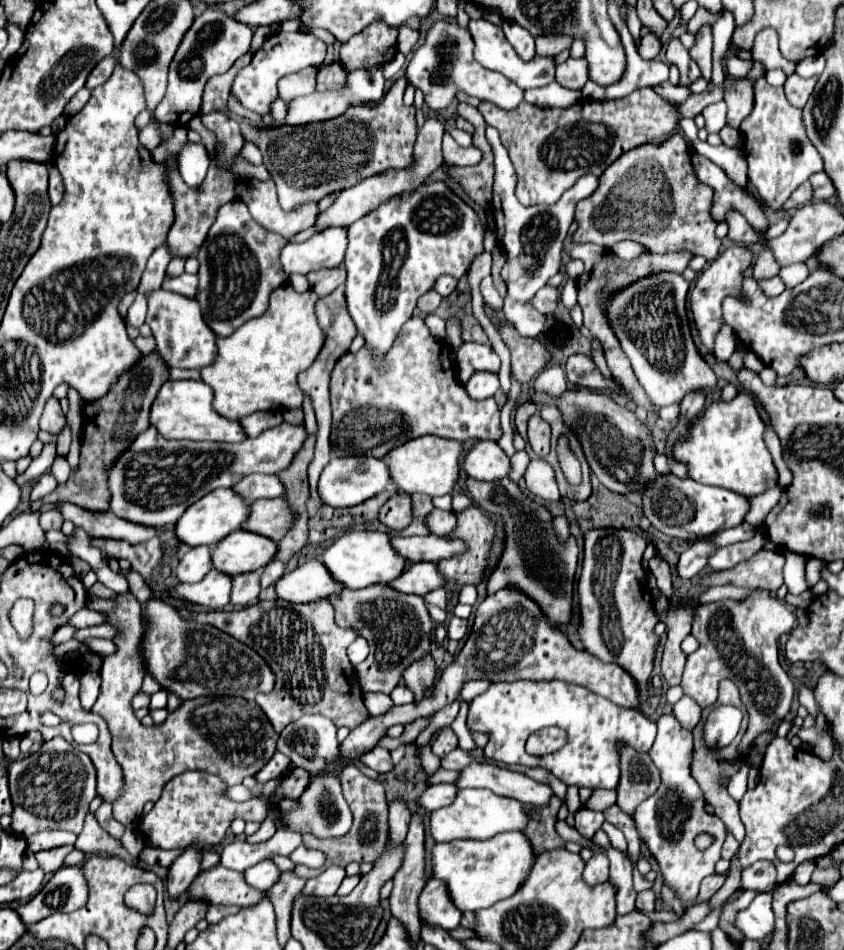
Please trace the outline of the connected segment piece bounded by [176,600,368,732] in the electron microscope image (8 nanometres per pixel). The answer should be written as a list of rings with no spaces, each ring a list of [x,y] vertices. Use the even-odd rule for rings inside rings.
[[[262,600],[254,606],[242,608],[238,612],[232,612],[232,610],[192,612],[188,608],[176,608],[176,610],[180,612],[182,618],[192,618],[194,622],[210,624],[210,626],[230,634],[232,638],[254,648],[260,656],[264,656],[268,660],[270,668],[276,672],[276,686],[270,694],[256,696],[256,704],[264,710],[264,714],[268,716],[268,720],[272,722],[276,732],[282,732],[284,726],[298,720],[304,714],[322,714],[322,716],[330,718],[336,726],[346,726],[350,730],[360,726],[368,718],[368,710],[362,702],[362,688],[356,680],[354,666],[350,664],[347,656],[347,648],[354,642],[354,638],[358,634],[350,628],[340,628],[334,622],[332,606],[324,604],[324,600],[320,604],[290,604],[284,600]]]

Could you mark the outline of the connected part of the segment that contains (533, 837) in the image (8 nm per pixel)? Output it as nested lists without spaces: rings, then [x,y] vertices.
[[[552,796],[550,804],[546,804],[544,808],[530,808],[528,804],[524,806],[524,808],[528,808],[528,812],[532,812],[532,824],[528,824],[528,828],[524,828],[524,834],[532,842],[536,854],[564,846],[564,840],[554,832],[556,812],[558,812],[560,804],[562,804],[562,800],[558,796]]]

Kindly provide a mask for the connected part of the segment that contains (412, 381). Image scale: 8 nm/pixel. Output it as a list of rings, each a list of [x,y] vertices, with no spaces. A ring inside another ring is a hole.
[[[410,318],[392,350],[388,352],[388,376],[376,376],[370,364],[368,348],[346,354],[336,362],[330,382],[332,398],[332,434],[334,456],[376,456],[384,458],[392,448],[402,446],[424,434],[436,434],[450,440],[470,442],[476,438],[498,440],[500,408],[494,398],[472,400],[466,388],[456,380],[454,362],[444,340],[436,340],[424,318]],[[404,426],[404,430],[398,428]]]

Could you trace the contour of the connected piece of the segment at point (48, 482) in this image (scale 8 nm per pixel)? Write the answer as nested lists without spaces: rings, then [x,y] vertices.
[[[48,472],[41,476],[39,481],[33,486],[30,494],[30,501],[34,502],[53,492],[57,487],[57,482],[52,473]]]

